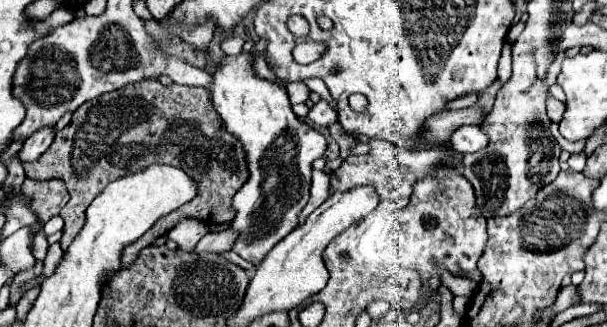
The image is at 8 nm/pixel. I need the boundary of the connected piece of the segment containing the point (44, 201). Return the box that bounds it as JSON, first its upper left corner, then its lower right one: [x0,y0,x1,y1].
[23,178,69,222]

